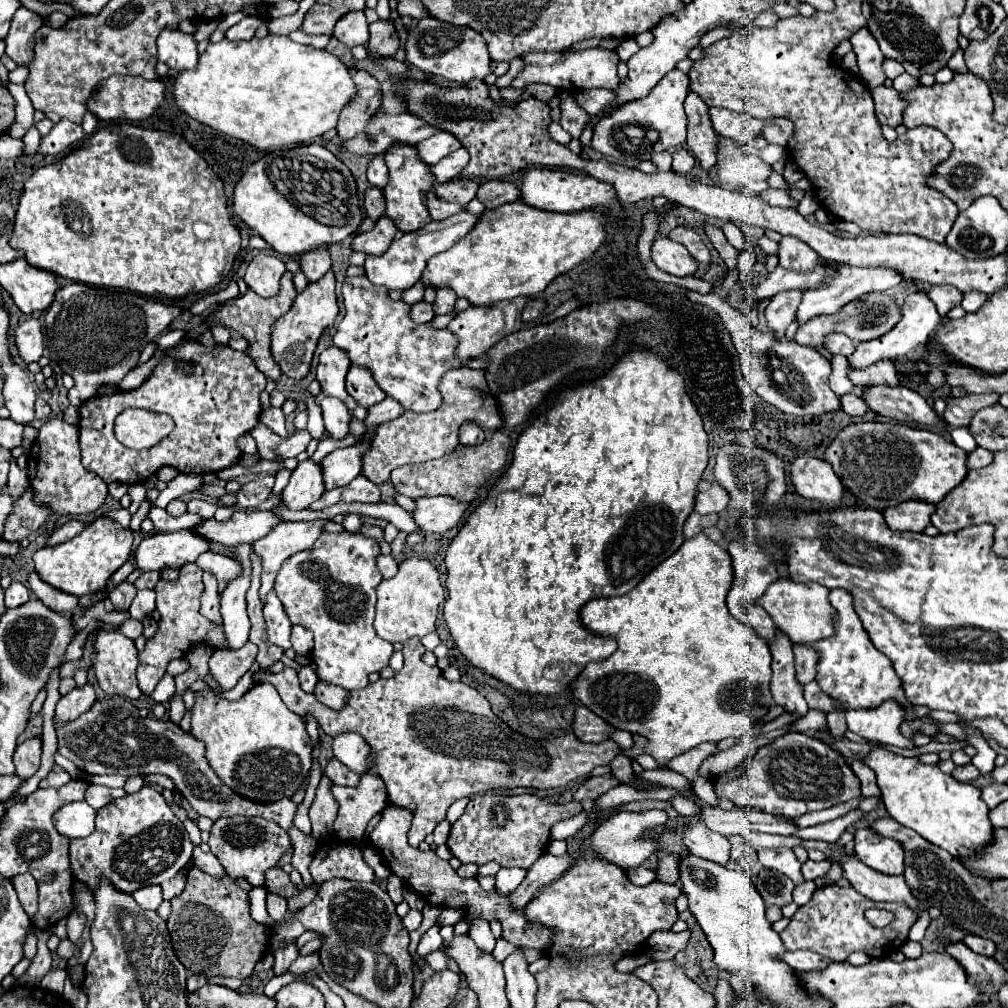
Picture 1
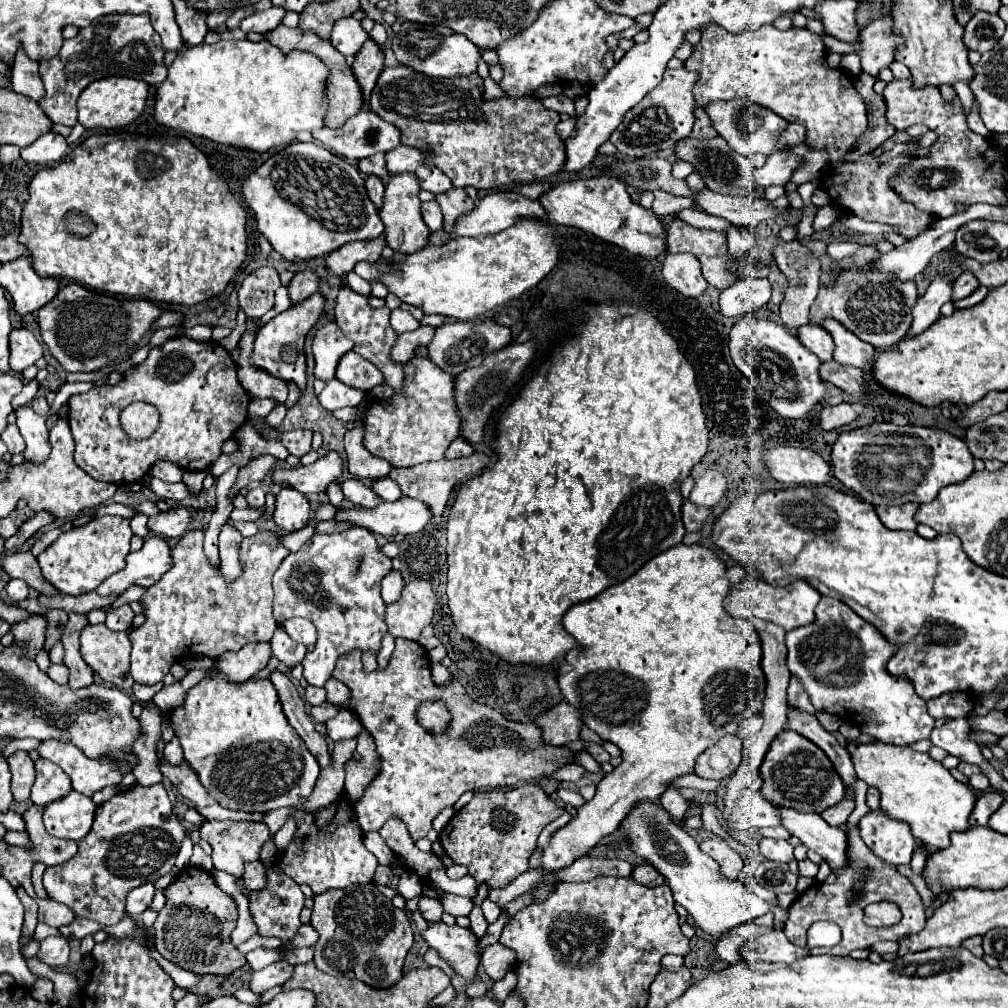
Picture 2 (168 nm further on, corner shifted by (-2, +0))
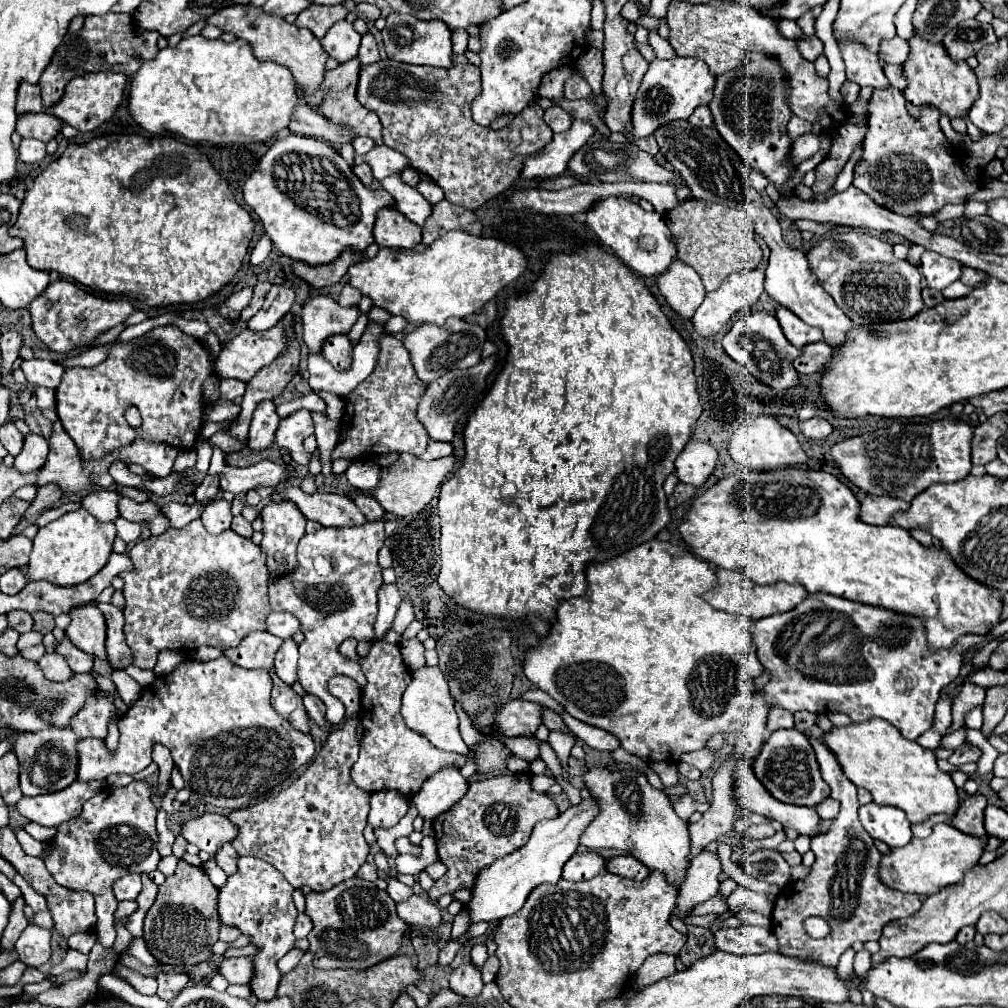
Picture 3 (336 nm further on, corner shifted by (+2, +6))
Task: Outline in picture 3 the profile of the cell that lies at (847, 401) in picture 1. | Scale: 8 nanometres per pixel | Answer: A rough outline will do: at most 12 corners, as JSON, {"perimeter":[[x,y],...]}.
{"perimeter":[[817,417],[799,423],[807,439],[825,439],[833,431]]}

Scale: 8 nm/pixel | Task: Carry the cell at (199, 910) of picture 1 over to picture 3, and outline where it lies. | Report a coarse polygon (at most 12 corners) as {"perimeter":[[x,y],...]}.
{"perimeter":[[181,859],[143,939],[163,965],[197,965],[217,941],[217,887]]}

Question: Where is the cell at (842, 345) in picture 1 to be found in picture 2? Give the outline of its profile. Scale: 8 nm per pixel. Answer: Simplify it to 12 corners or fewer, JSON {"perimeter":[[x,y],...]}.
{"perimeter":[[803,325],[799,341],[823,363],[833,361],[835,341],[819,325]]}

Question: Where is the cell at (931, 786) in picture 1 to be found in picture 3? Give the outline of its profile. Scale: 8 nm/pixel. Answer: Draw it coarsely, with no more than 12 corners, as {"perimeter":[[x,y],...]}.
{"perimeter":[[887,721],[833,727],[847,779],[911,823],[955,813],[935,753]]}

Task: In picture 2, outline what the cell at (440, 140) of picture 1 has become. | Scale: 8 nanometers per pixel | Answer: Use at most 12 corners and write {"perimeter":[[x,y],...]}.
{"perimeter":[[399,145],[385,155],[391,175],[417,171],[423,151]]}

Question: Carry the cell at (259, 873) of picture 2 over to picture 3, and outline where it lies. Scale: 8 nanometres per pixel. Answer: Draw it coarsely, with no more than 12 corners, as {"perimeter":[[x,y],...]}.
{"perimeter":[[223,845],[213,861],[227,873],[237,871],[237,853]]}

